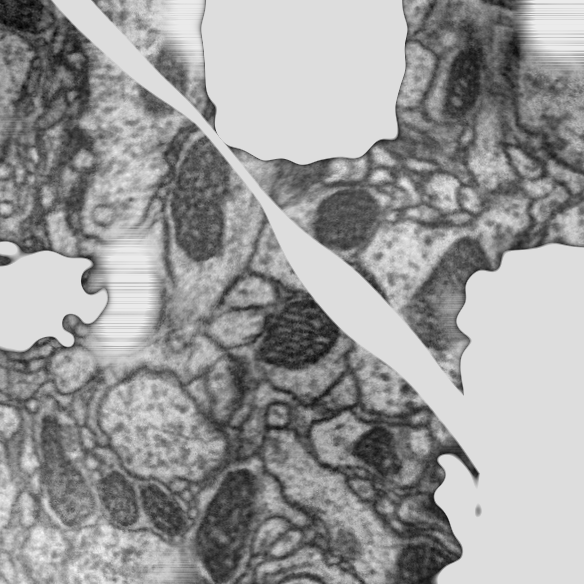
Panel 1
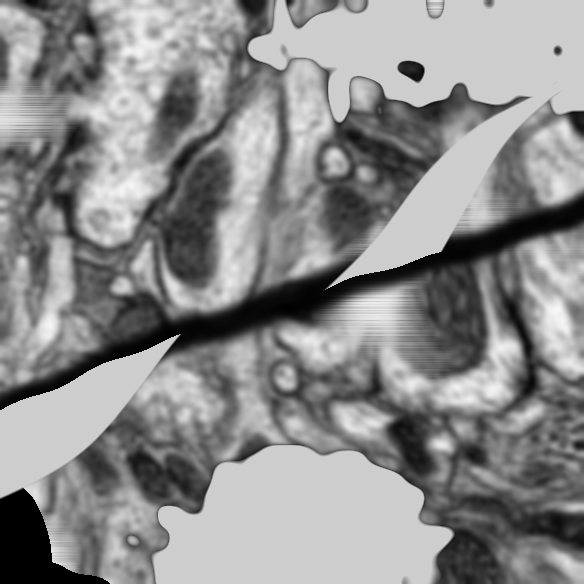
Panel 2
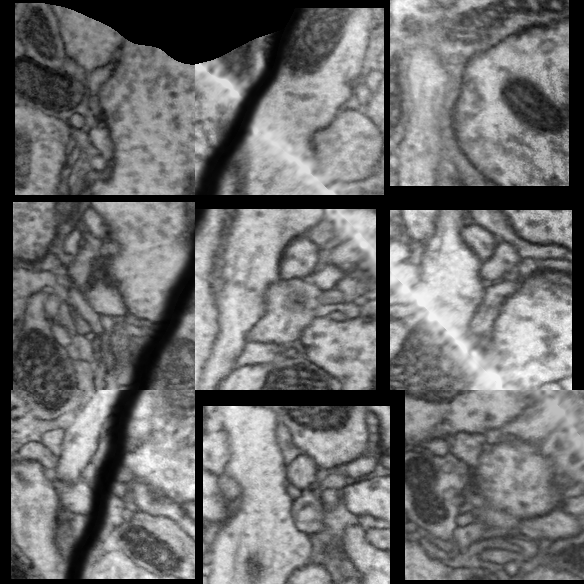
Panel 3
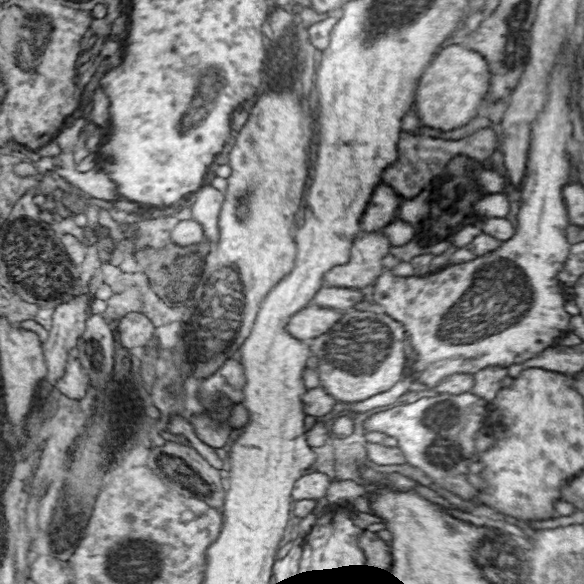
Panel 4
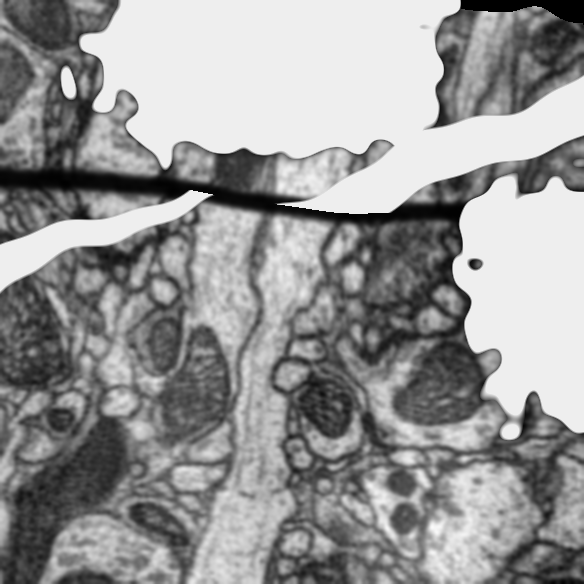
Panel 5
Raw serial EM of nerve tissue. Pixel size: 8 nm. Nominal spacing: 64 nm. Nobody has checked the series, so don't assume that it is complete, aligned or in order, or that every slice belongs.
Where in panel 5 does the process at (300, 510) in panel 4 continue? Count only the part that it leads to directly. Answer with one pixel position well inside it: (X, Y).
(285, 567)

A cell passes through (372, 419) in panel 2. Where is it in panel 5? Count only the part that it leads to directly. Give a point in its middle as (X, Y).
(396, 491)

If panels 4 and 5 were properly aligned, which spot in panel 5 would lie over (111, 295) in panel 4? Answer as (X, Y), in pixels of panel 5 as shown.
(92, 371)

